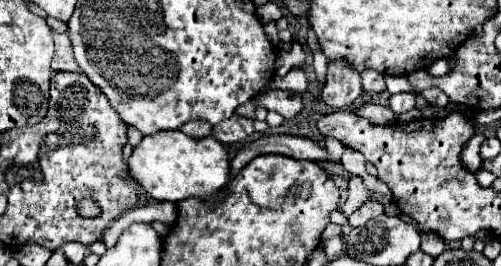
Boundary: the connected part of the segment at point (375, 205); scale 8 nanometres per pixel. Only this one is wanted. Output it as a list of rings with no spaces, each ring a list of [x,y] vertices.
[[[368,200],[350,216],[348,222],[350,222],[350,226],[362,226],[364,222],[368,222],[370,218],[380,216],[380,214],[384,214],[384,206],[378,200]]]

